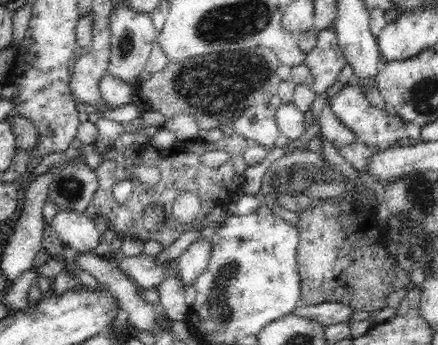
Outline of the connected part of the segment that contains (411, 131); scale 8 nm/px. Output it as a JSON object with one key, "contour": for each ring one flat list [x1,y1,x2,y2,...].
{"contour":[[351,83,347,85,347,87,343,87,343,89,334,96,333,111,337,119,357,134,357,142,363,142,367,148,371,148,375,151,399,146,397,141,403,139,403,137,418,140,421,138,421,125,407,122,399,118,399,115,396,113,386,113,379,109,379,107,373,107,373,105,370,105,369,101,367,101,364,93,356,87,356,85,352,85]]}

